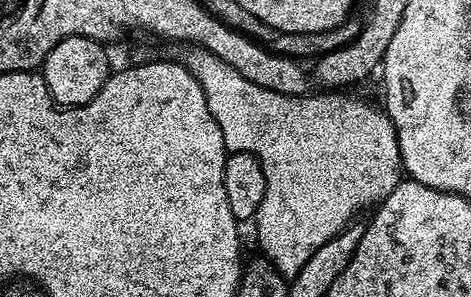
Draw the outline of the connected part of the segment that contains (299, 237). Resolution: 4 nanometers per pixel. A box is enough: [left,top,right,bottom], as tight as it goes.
[208,80,402,280]

